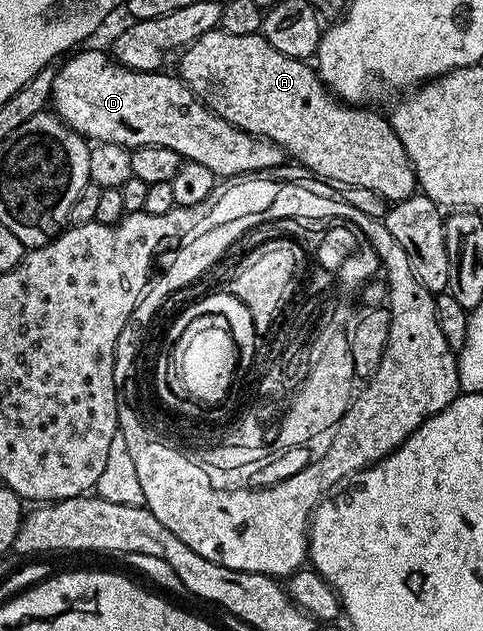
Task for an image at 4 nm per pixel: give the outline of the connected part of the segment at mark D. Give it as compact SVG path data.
M80 48L75 51L70 57L67 57L63 65L59 65L54 80L54 88L52 89L52 100L50 103L51 109L55 114L67 124L72 130L76 130L84 139L91 140L93 143L109 142L110 144L118 144L119 146L127 146L135 148L137 146L161 146L162 148L174 148L174 152L180 155L181 159L189 162L197 162L198 164L206 164L206 168L210 168L210 172L216 174L217 179L226 180L235 179L237 176L248 176L253 172L270 172L274 168L285 165L286 155L284 150L278 144L274 144L268 138L258 138L255 134L248 134L244 130L240 130L234 124L230 124L226 120L222 120L222 116L218 116L212 110L209 110L199 98L193 94L192 89L185 82L181 82L179 77L172 78L165 72L145 72L142 70L127 70L120 65L111 53L100 50L84 50L88 48Z

